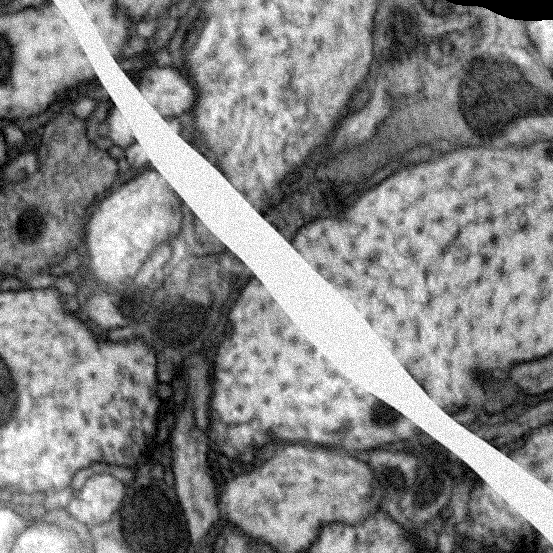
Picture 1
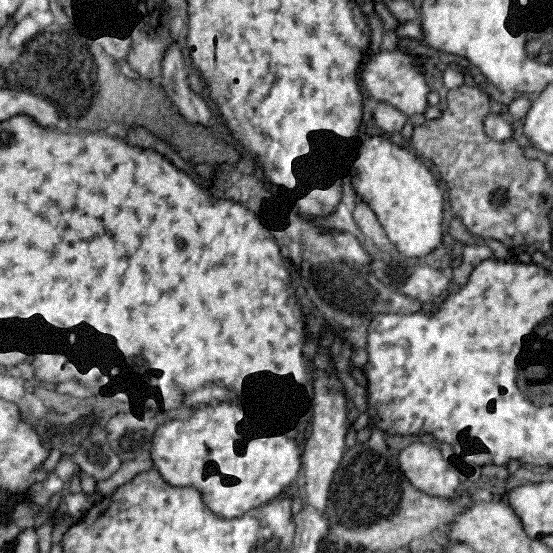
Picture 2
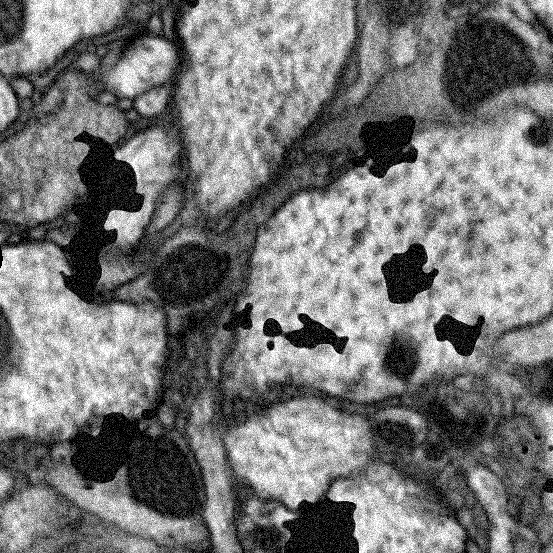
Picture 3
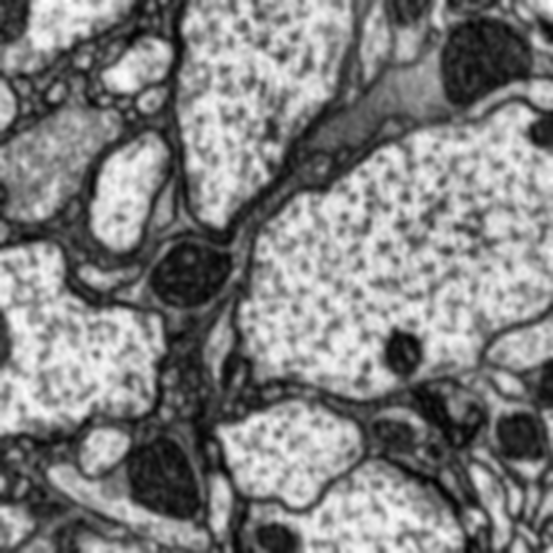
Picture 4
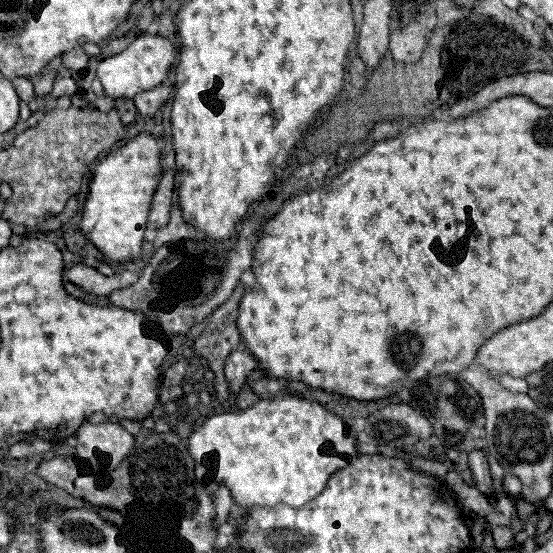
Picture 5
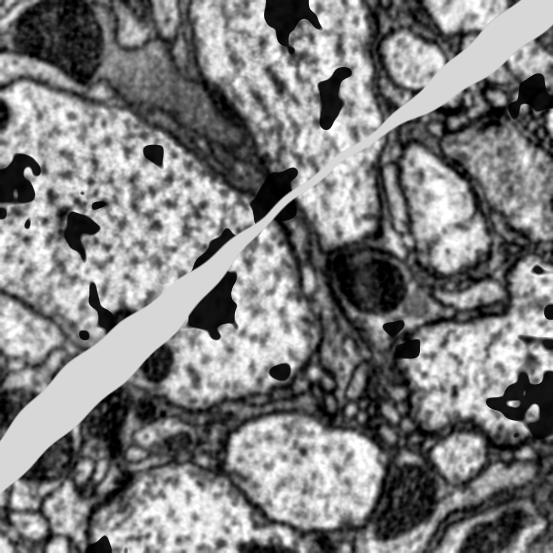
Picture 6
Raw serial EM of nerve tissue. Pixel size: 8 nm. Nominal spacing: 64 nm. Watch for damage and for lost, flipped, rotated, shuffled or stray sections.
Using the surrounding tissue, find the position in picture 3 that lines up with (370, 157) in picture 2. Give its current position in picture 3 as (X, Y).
(170, 143)

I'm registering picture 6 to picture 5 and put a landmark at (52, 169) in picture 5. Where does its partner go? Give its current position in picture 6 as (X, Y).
(514, 185)

